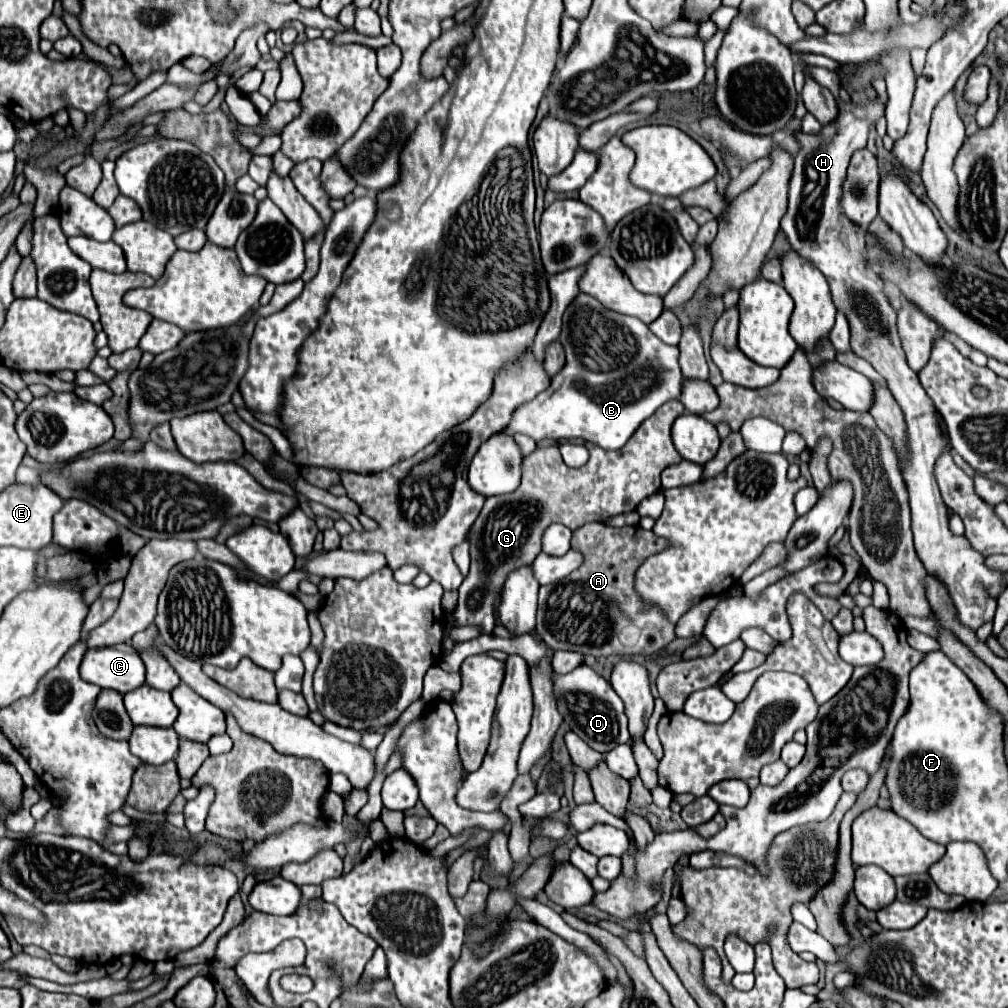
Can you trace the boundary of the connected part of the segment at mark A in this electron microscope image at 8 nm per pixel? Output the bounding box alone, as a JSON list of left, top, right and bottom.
[537,522,675,656]

